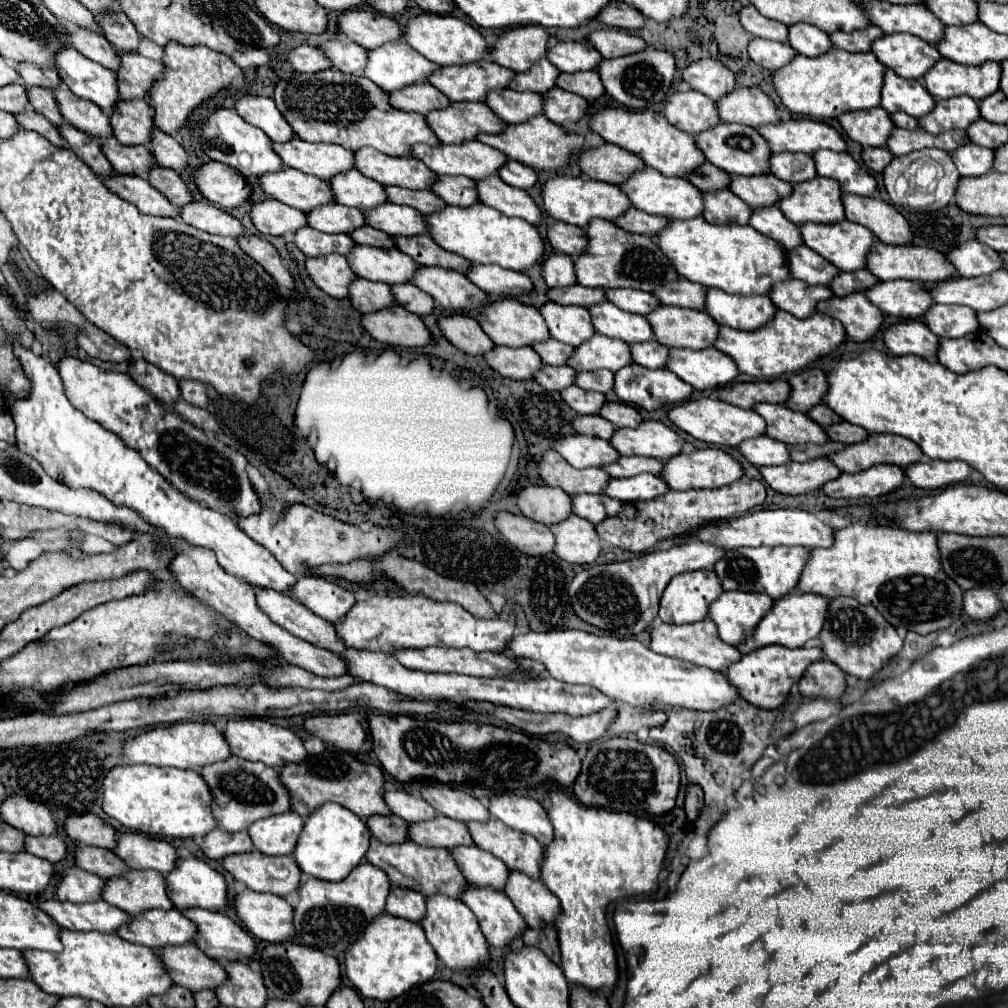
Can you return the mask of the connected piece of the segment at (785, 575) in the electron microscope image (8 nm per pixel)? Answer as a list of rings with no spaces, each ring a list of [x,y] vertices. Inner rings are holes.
[[[739,547],[729,549],[725,557],[717,561],[717,565],[713,565],[713,571],[717,573],[725,591],[755,591],[765,593],[771,599],[779,599],[797,587],[807,557],[807,547]]]

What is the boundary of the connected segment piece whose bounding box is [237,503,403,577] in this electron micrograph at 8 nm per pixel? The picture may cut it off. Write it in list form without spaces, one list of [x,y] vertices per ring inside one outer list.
[[[263,503],[263,511],[259,515],[251,517],[237,517],[237,525],[257,543],[267,547],[277,561],[293,575],[301,577],[307,573],[307,567],[319,567],[323,563],[347,563],[361,557],[371,555],[385,555],[391,551],[401,539],[403,533],[395,529],[383,529],[383,527],[371,527],[369,533],[361,531],[355,525],[347,525],[343,521],[337,521],[329,515],[317,513],[307,505],[291,505],[285,515],[277,517],[277,523],[271,527],[271,515],[273,507],[267,507]]]

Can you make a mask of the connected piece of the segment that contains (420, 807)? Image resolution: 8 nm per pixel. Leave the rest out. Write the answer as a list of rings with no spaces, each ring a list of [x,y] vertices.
[[[383,791],[383,799],[389,805],[389,811],[407,823],[427,821],[427,819],[435,817],[435,811],[429,803],[425,803],[421,797],[413,797],[405,791]]]

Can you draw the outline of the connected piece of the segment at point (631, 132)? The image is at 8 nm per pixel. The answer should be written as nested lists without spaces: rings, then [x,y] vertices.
[[[603,107],[591,115],[589,129],[601,135],[607,143],[613,143],[617,147],[631,151],[633,155],[639,155],[647,167],[657,169],[663,175],[689,177],[689,173],[705,161],[703,153],[695,147],[693,135],[669,125],[667,119],[661,117],[661,113],[655,113],[649,109],[629,111],[623,107]]]

